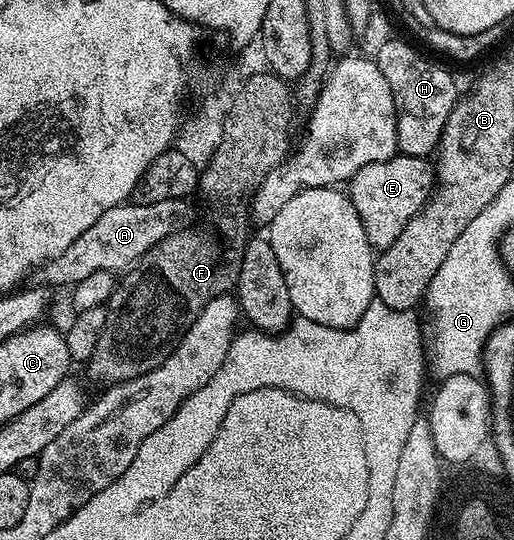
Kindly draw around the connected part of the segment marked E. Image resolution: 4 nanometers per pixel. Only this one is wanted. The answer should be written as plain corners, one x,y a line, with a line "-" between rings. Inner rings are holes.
397,153
389,161
377,161
373,165
365,165
349,180
351,200
365,225
365,235
369,237
371,246
376,252
393,245
393,241
397,241
397,237
401,237
401,229
405,229
405,225
409,225
409,221
413,221
413,217
417,217
417,213
423,210
428,199
431,198
431,193
437,186
437,171
434,166
430,167
427,163
430,162
422,155

